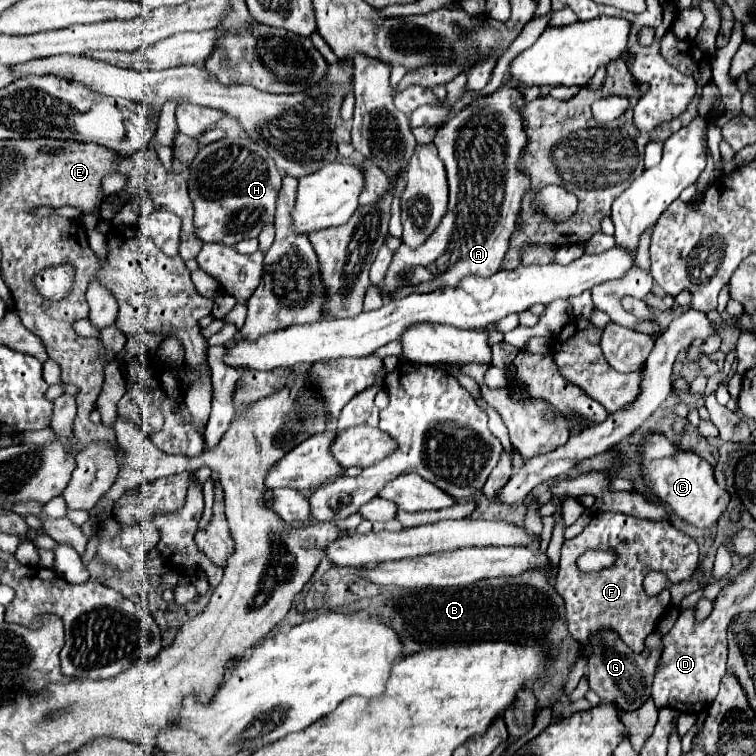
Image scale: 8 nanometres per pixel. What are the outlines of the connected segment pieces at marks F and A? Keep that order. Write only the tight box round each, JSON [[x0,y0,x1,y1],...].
[[555,513,699,653],[377,83,531,299]]

